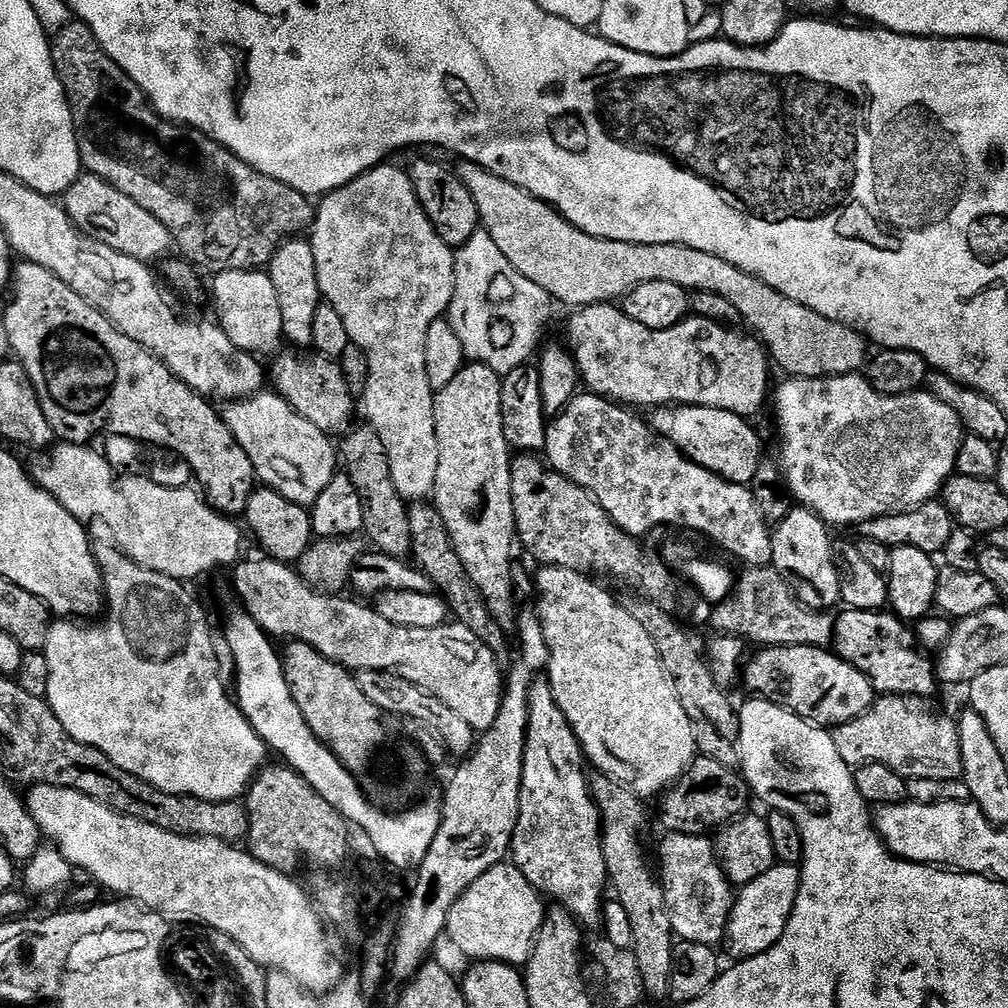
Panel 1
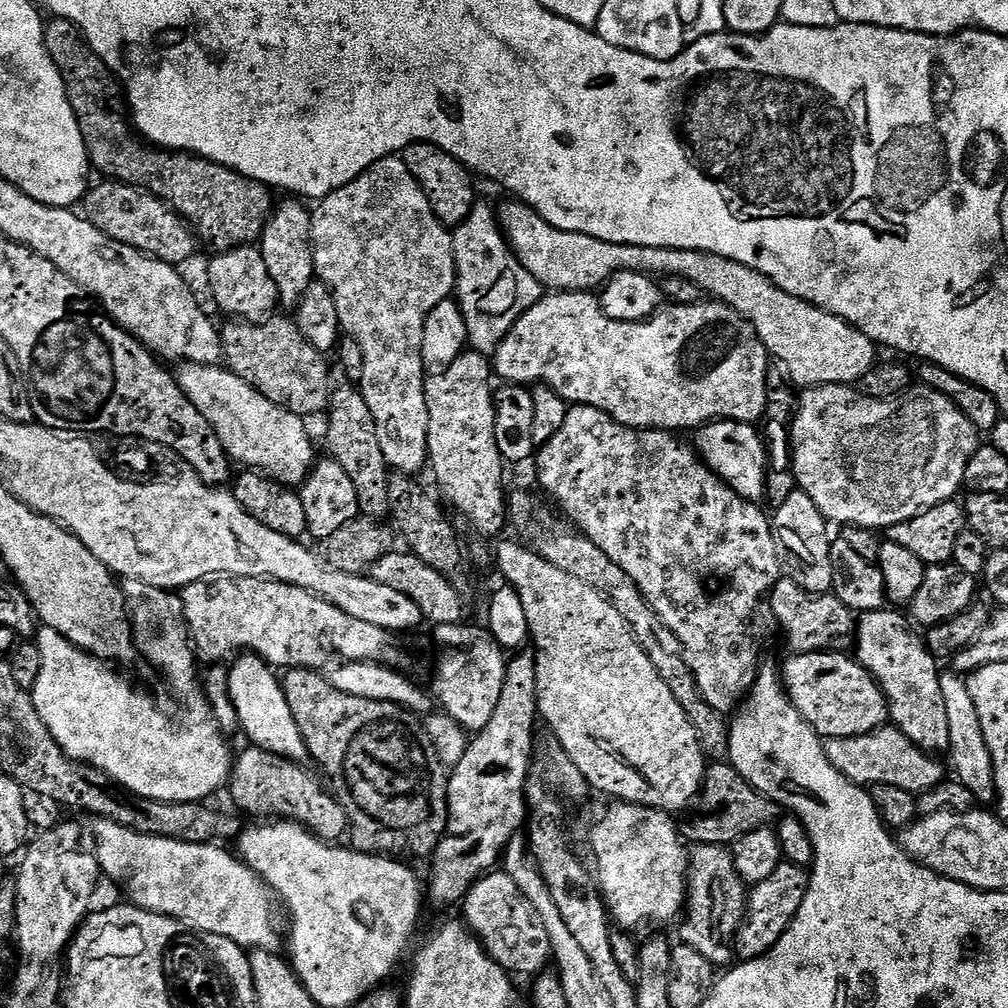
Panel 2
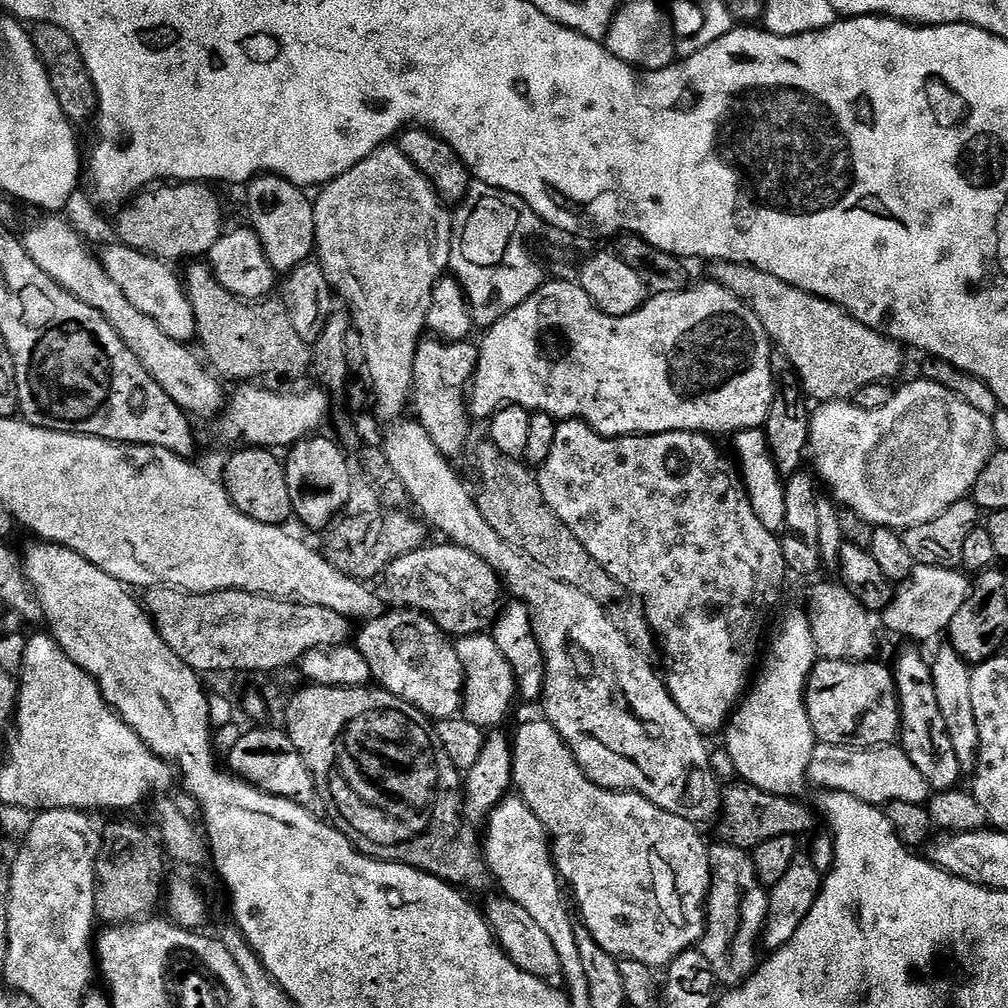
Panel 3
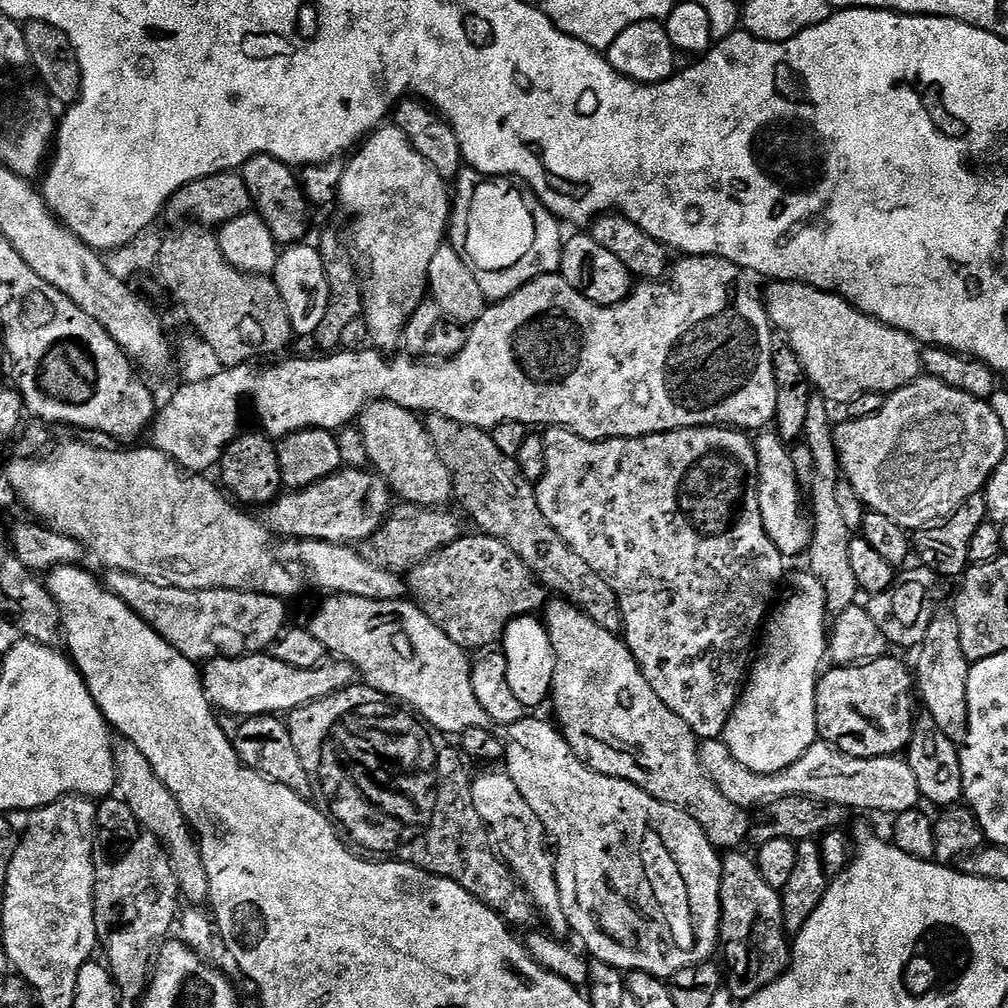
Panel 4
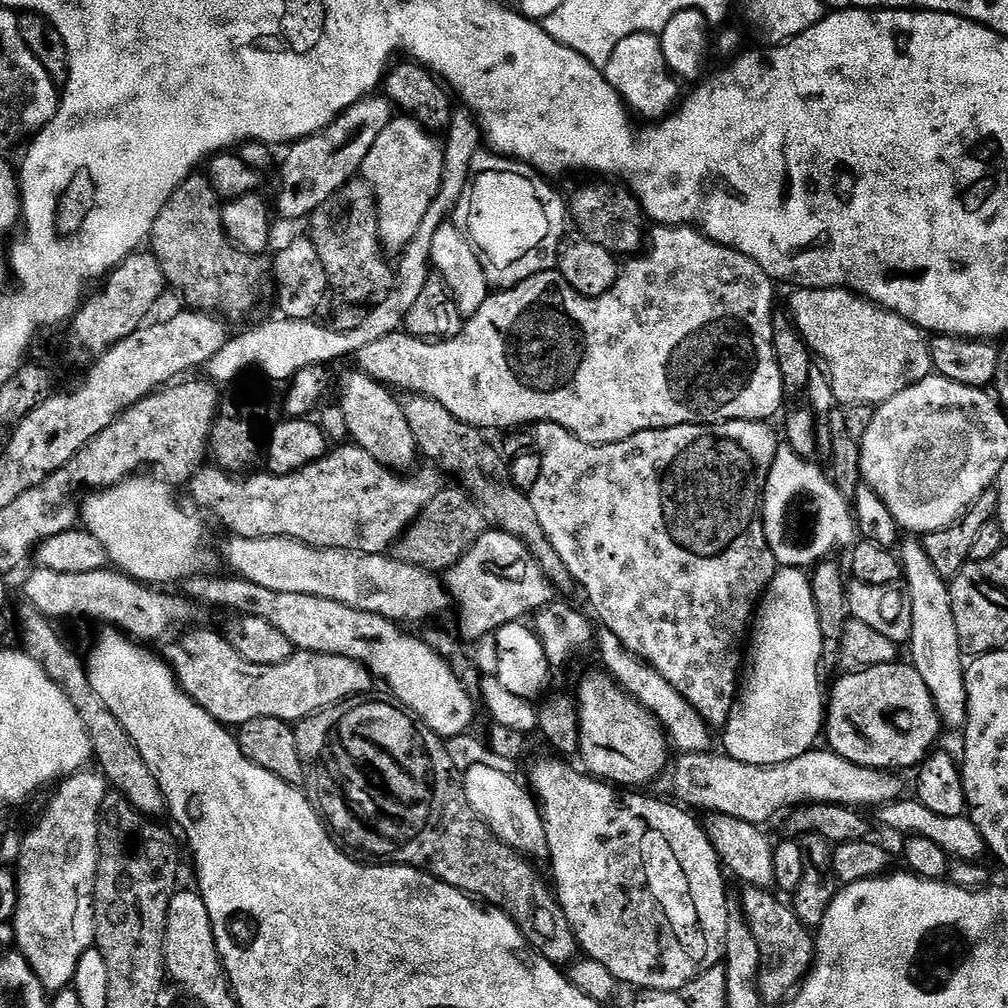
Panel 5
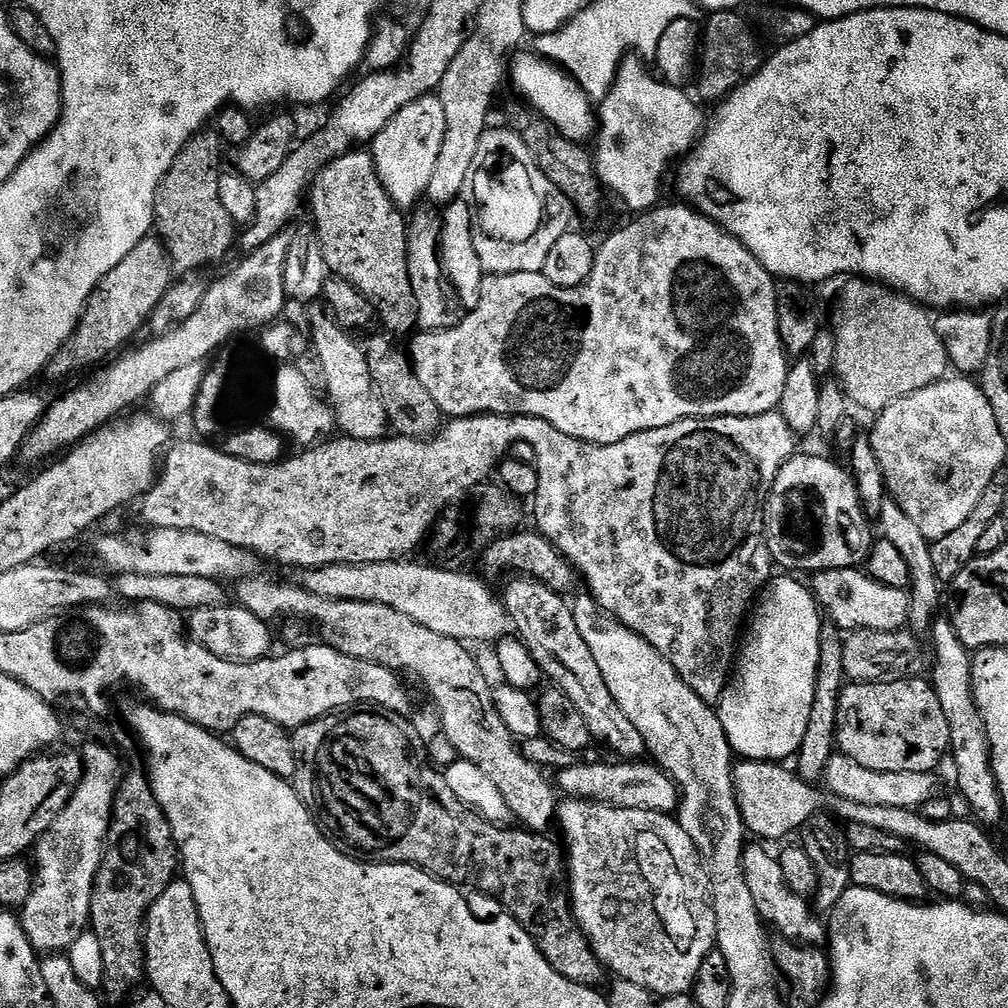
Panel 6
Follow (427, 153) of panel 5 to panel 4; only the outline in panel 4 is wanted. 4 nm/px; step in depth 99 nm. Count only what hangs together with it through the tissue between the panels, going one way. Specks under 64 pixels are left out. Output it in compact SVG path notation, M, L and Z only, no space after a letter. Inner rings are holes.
M392 124L373 131L352 158L345 163L340 179L338 204L352 215L350 244L358 257L359 267L363 269L362 319L368 327L368 338L371 347L388 354L401 347L406 322L428 292L430 258L445 247L444 235L448 232L448 215L452 212L452 204L448 201L449 185L433 170L430 162L414 150L404 132Z

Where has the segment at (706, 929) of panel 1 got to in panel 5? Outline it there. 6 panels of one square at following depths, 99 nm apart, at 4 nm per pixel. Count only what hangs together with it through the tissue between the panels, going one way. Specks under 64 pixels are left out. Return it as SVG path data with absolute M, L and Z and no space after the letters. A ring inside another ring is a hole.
M751 886L743 890L744 897L741 898L739 907L760 951L760 996L763 997L765 1005L783 1005L811 971L816 957L816 941L813 933L806 926L802 926L802 922L798 922L791 906L785 901L783 904L775 891Z

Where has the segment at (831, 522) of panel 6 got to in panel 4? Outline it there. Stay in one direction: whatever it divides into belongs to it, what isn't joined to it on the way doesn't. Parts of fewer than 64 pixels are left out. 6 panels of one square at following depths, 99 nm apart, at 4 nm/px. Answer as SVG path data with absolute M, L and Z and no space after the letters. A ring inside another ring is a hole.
M764 430L755 437L760 471L760 509L766 534L778 546L785 558L803 557L812 541L812 522L809 513L800 505L802 485L796 476L789 445L780 439L775 430Z

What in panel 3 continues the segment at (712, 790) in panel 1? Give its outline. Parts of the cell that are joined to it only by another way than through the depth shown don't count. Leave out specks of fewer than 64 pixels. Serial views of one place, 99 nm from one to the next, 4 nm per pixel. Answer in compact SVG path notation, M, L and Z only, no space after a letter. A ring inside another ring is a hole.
M732 782L723 789L720 802L718 825L725 841L745 850L755 850L762 842L779 836L803 837L803 832L811 833L812 812L803 804L803 799L791 796L770 794L761 788L755 788L747 782Z

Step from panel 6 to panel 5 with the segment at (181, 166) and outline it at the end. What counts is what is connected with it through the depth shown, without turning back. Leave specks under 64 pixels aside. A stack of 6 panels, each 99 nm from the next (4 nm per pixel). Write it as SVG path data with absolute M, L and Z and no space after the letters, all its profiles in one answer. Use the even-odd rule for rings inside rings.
M200 174L189 176L162 206L152 227L150 251L158 258L158 266L162 266L165 285L171 291L173 288L189 309L219 314L229 321L240 320L260 304L266 264L259 255L241 252L228 239L224 213L216 203L216 191L207 179Z

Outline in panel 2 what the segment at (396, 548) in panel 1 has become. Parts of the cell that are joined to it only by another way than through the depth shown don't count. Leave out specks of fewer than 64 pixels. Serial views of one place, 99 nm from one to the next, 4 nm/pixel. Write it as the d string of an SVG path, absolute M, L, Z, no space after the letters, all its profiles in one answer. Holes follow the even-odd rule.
M352 382L337 383L328 397L328 452L327 455L350 474L350 482L354 482L354 491L358 493L358 506L361 516L369 516L381 522L389 519L390 478L393 473L382 454L382 442L378 434L378 426L374 422L374 414L370 414L370 406L366 406L366 398L359 387Z

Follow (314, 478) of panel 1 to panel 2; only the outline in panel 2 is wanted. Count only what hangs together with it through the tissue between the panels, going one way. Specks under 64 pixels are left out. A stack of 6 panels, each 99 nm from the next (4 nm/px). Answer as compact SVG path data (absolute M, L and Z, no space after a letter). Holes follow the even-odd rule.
M220 364L179 365L174 375L180 389L194 402L198 414L210 422L218 434L222 446L228 451L228 459L248 470L257 470L296 490L312 473L312 465L318 453L312 449L312 436L308 433L305 417L296 416L289 408L270 402L254 386L238 378L227 367ZM240 463L240 464L239 464Z

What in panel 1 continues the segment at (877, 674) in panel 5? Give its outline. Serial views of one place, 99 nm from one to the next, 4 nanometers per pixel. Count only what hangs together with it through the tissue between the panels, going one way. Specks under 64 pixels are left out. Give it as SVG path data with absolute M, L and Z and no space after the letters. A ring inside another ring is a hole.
M778 646L777 648L761 647L756 657L749 659L742 669L742 684L749 688L753 697L769 700L808 723L817 726L835 726L845 724L870 710L874 693L870 678L850 662L836 655L828 648L814 646Z

